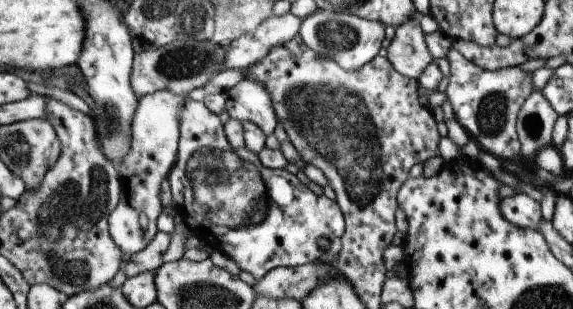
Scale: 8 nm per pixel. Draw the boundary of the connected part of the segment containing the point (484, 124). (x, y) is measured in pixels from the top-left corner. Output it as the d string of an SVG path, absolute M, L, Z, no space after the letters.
M448 48L446 61L450 65L450 74L444 94L458 124L477 143L481 151L493 155L500 162L519 154L515 124L520 106L533 92L531 73L520 70L518 66L500 68L492 72L482 70L465 60L454 48Z

